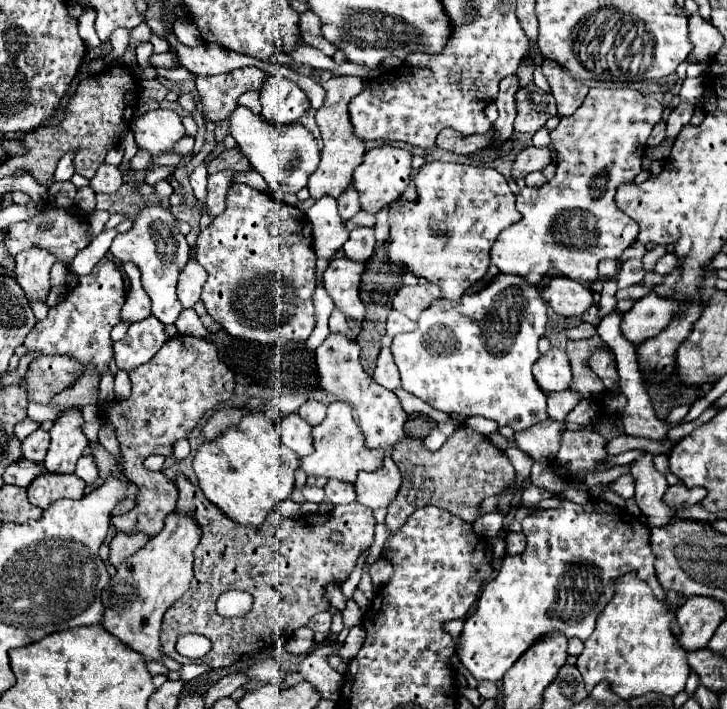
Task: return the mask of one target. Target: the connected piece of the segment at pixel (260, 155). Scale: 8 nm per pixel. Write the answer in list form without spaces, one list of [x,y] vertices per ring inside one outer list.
[[[243,106],[235,108],[235,112],[229,116],[229,122],[229,134],[237,140],[243,154],[249,158],[251,166],[269,182],[273,192],[279,190],[297,194],[301,188],[307,186],[311,172],[315,172],[319,166],[319,146],[305,126],[295,122],[291,126],[277,130],[273,126],[267,126],[267,122],[263,122],[259,114],[253,114]]]

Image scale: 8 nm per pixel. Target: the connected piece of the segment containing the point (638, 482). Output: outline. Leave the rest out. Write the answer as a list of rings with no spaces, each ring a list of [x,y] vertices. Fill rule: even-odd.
[[[643,454],[631,466],[631,476],[635,478],[635,500],[647,518],[647,524],[651,528],[667,526],[677,516],[677,508],[663,502],[669,484],[665,476],[653,468],[653,456]]]

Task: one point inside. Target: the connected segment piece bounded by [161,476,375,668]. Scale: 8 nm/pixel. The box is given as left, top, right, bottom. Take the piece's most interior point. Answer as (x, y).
(286, 565)

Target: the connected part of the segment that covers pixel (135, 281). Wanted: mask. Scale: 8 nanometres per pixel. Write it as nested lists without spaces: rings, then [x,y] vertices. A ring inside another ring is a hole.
[[[127,262],[123,269],[132,285],[127,292],[123,308],[121,308],[121,322],[139,322],[151,314],[151,302],[147,292],[141,284],[141,274],[135,264]]]

